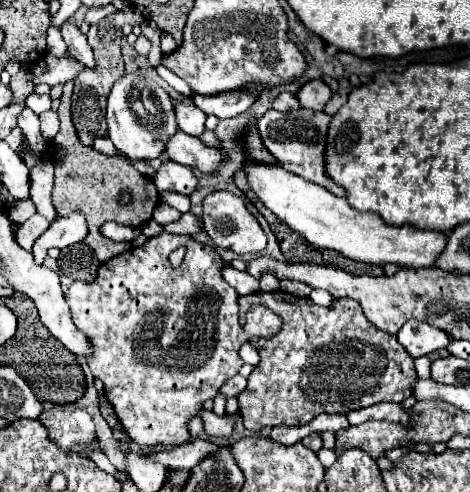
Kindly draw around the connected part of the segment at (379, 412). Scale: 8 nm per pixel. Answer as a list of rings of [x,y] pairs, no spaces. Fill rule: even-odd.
[[[380,402],[376,406],[368,406],[368,408],[360,408],[356,412],[348,412],[346,418],[350,424],[362,424],[368,420],[388,420],[388,422],[408,424],[408,410],[404,410],[400,404]]]

